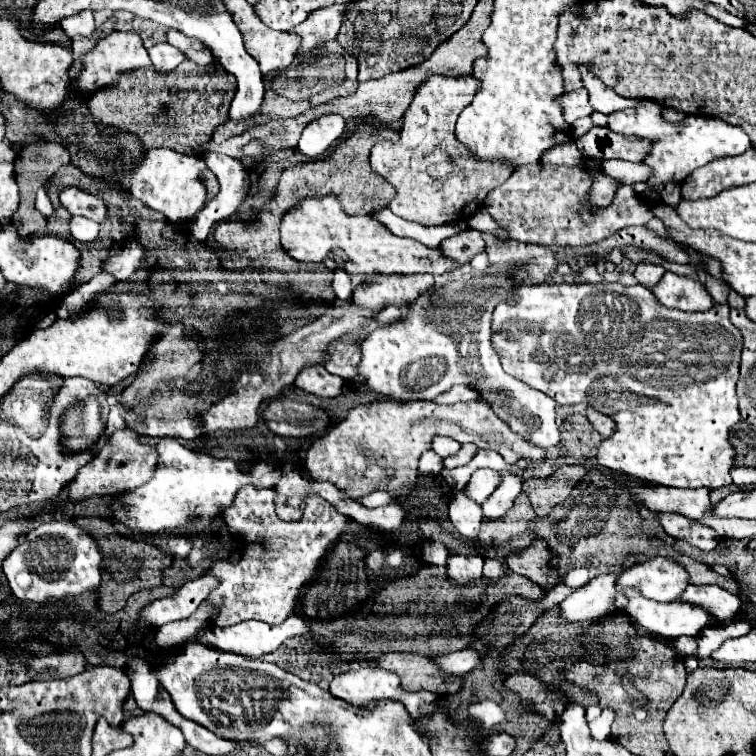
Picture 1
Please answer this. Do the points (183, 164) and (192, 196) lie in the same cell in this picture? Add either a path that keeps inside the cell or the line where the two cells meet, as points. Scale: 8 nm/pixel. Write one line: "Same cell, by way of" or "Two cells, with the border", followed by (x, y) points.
Same cell, by way of (177, 184)

